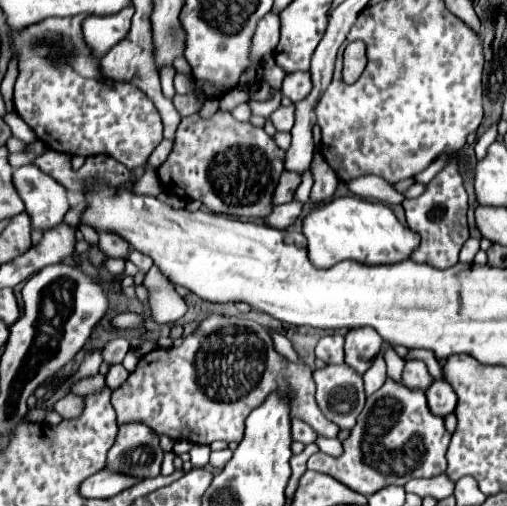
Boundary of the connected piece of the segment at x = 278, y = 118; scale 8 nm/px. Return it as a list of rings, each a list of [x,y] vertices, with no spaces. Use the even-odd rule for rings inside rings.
[[[295,105],[280,106],[271,113],[271,121],[277,131],[291,131],[295,123]]]

